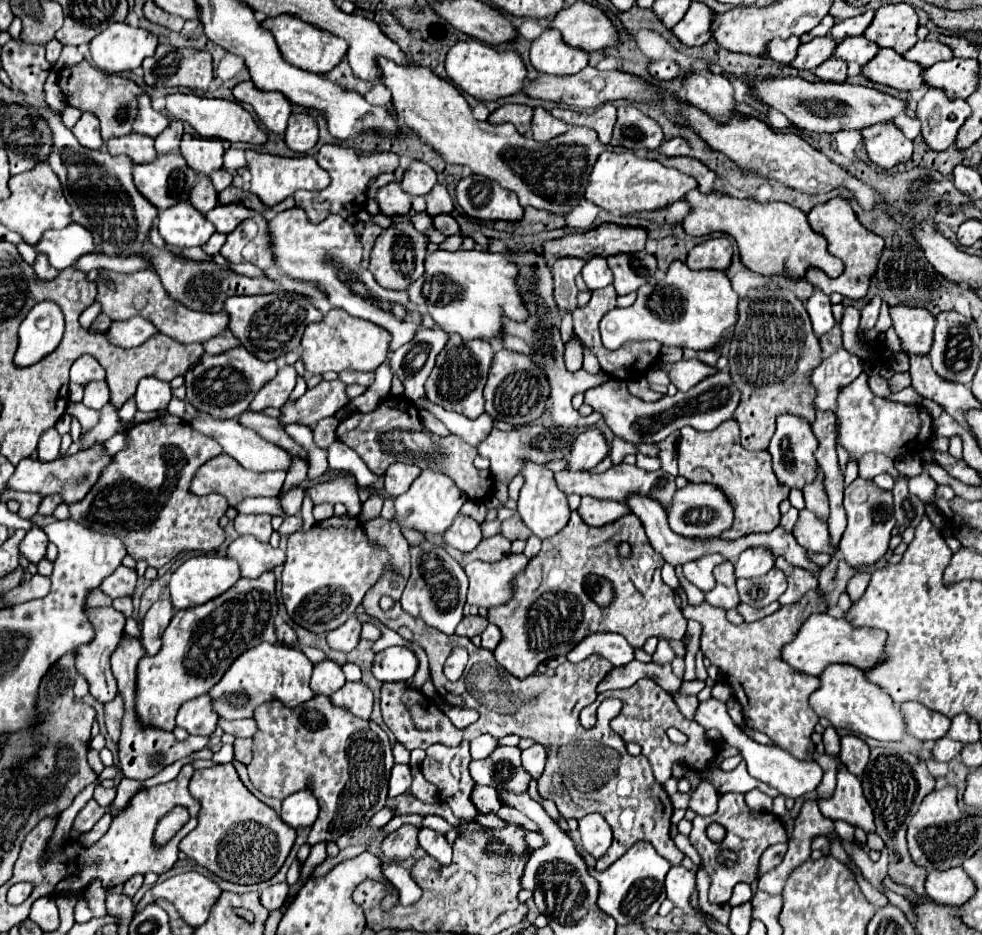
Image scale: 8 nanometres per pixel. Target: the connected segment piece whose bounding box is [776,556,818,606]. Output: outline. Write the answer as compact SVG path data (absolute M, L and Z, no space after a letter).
M782 556L776 558L776 568L782 570L782 572L786 574L786 578L788 578L788 588L786 588L786 592L778 598L778 602L780 602L782 606L798 602L806 592L810 592L810 588L816 588L816 586L818 586L818 578L816 578L812 572L788 564Z

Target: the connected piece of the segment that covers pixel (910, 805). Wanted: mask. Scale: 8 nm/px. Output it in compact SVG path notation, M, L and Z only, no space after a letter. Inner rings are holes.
M874 748L870 762L862 776L862 788L868 804L874 810L876 834L890 848L888 876L898 884L908 884L918 896L926 896L924 880L928 870L914 864L906 848L906 826L918 812L918 806L926 794L934 790L934 776L928 772L926 762L910 752L896 752L890 748Z

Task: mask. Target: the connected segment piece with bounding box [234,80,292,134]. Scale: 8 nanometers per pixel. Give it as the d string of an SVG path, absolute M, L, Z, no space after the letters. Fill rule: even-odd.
M246 80L234 88L234 98L240 104L250 104L260 122L266 124L270 132L274 134L286 132L286 124L292 114L292 104L280 92L262 92L254 88L252 80Z

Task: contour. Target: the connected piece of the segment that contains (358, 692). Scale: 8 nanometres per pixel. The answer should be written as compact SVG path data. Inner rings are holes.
M346 682L338 692L332 694L332 702L334 706L340 706L364 720L368 720L372 714L372 692L362 682Z

